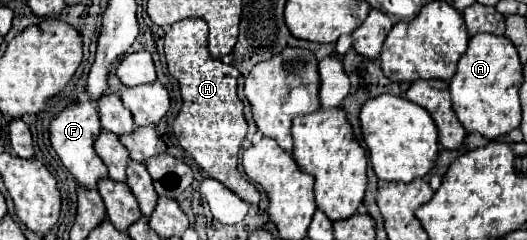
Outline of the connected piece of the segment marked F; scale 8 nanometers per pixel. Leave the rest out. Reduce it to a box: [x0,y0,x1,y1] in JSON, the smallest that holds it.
[50,102,108,188]

